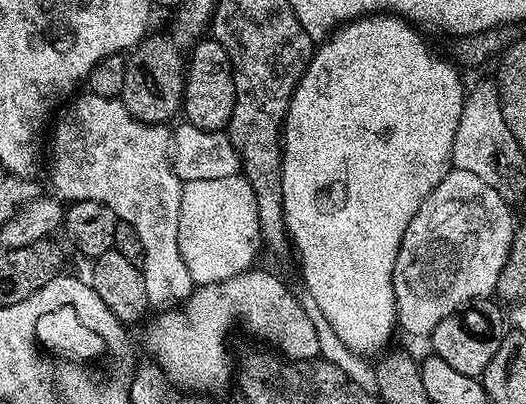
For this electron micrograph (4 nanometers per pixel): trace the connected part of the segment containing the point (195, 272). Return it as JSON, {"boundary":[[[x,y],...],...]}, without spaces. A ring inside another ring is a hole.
{"boundary":[[[240,173],[219,179],[198,179],[183,184],[180,203],[180,222],[177,243],[180,255],[188,266],[194,283],[210,285],[212,282],[227,281],[253,266],[253,261],[262,249],[262,233],[259,231],[259,215],[256,213],[256,197],[251,183]]]}

